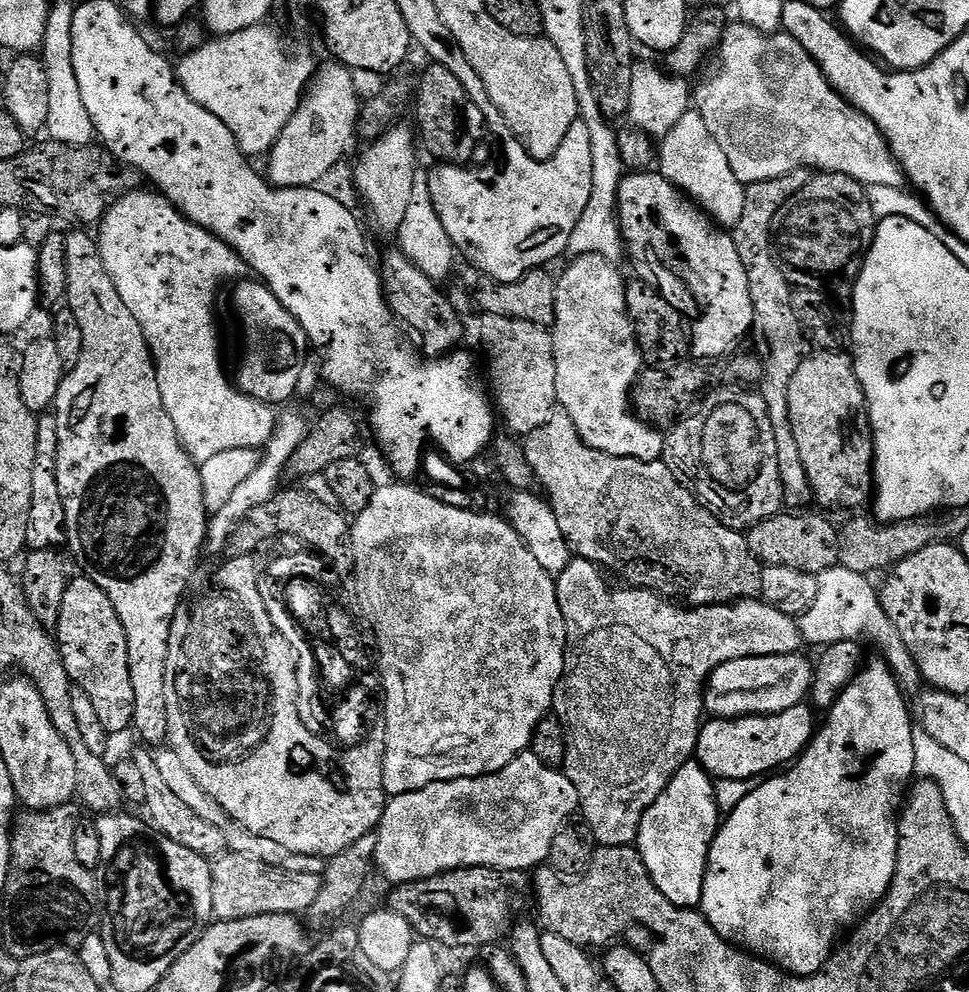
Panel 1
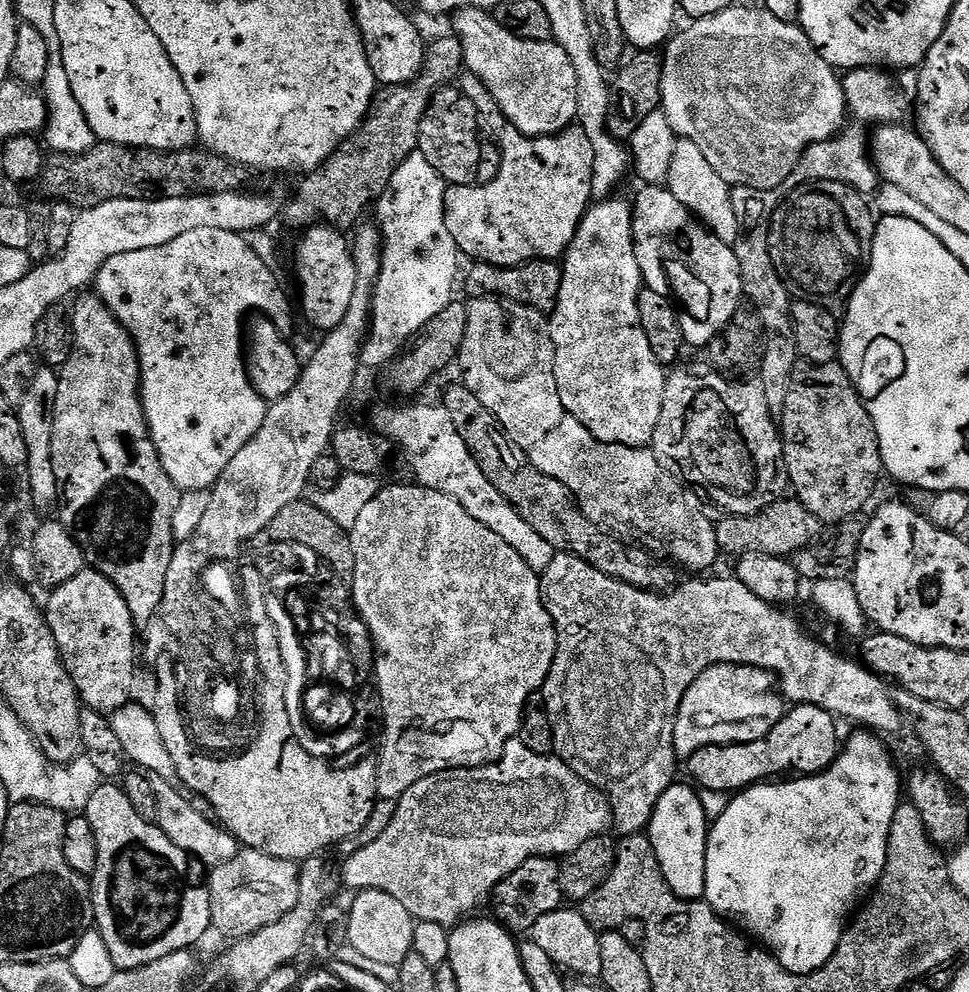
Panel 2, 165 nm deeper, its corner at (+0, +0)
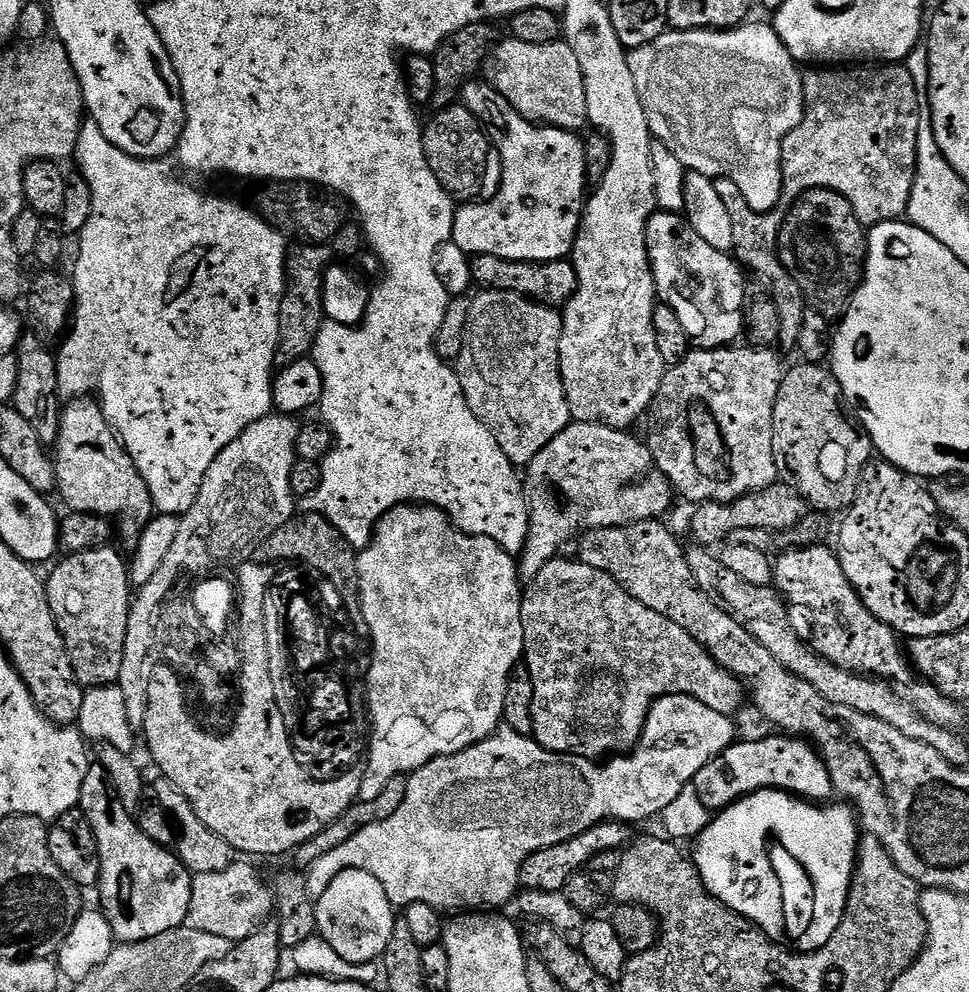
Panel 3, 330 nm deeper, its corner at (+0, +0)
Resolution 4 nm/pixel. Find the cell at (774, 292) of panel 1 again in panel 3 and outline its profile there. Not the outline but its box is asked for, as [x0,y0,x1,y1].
[780,62,922,227]

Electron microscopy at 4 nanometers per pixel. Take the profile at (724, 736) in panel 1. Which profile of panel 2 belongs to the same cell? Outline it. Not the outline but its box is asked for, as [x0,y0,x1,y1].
[687,704,838,794]

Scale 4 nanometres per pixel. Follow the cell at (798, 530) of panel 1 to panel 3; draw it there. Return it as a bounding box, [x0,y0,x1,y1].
[692,482,810,546]

